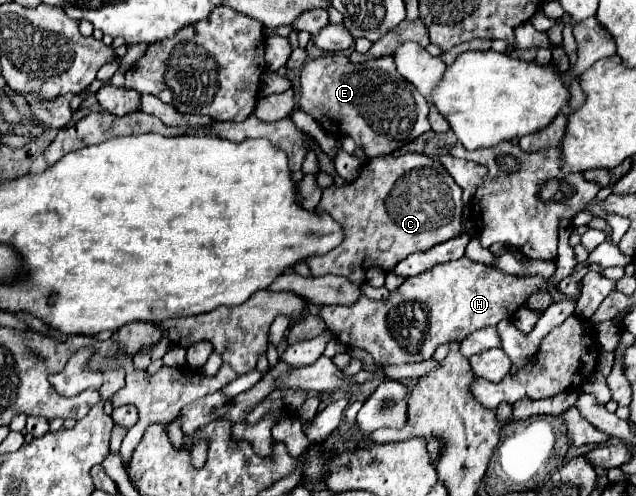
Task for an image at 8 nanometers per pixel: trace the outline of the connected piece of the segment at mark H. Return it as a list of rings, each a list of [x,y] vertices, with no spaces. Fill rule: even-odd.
[[[462,256],[460,260],[450,260],[450,262],[438,264],[438,266],[430,268],[430,270],[418,274],[418,276],[406,278],[406,280],[392,292],[392,296],[390,296],[388,302],[370,302],[370,300],[368,300],[368,302],[360,302],[360,300],[358,300],[354,306],[324,306],[322,312],[320,312],[320,316],[322,316],[322,320],[326,322],[328,330],[330,330],[342,344],[346,344],[346,346],[350,346],[350,348],[362,348],[362,350],[370,352],[370,356],[374,358],[376,364],[382,364],[382,366],[400,366],[400,364],[424,362],[424,360],[432,358],[432,354],[436,352],[436,348],[438,348],[440,344],[444,344],[444,342],[454,342],[454,340],[456,340],[456,342],[462,342],[468,334],[472,334],[472,332],[476,332],[476,330],[480,330],[480,328],[496,326],[500,320],[512,318],[512,316],[516,314],[516,310],[526,302],[526,298],[528,298],[534,290],[540,290],[542,284],[546,284],[546,278],[544,278],[544,276],[524,276],[524,278],[520,278],[520,276],[510,276],[510,274],[506,274],[506,272],[494,268],[494,266],[486,266],[486,264],[482,264],[482,262],[474,262],[474,260],[466,258],[466,256]]]

